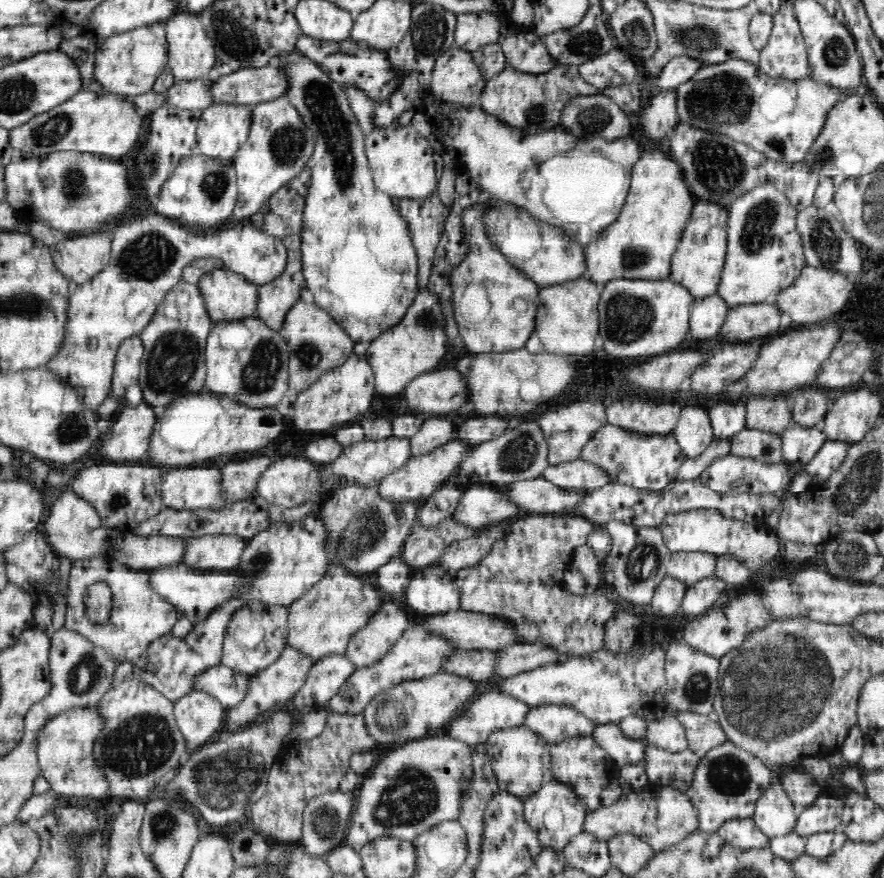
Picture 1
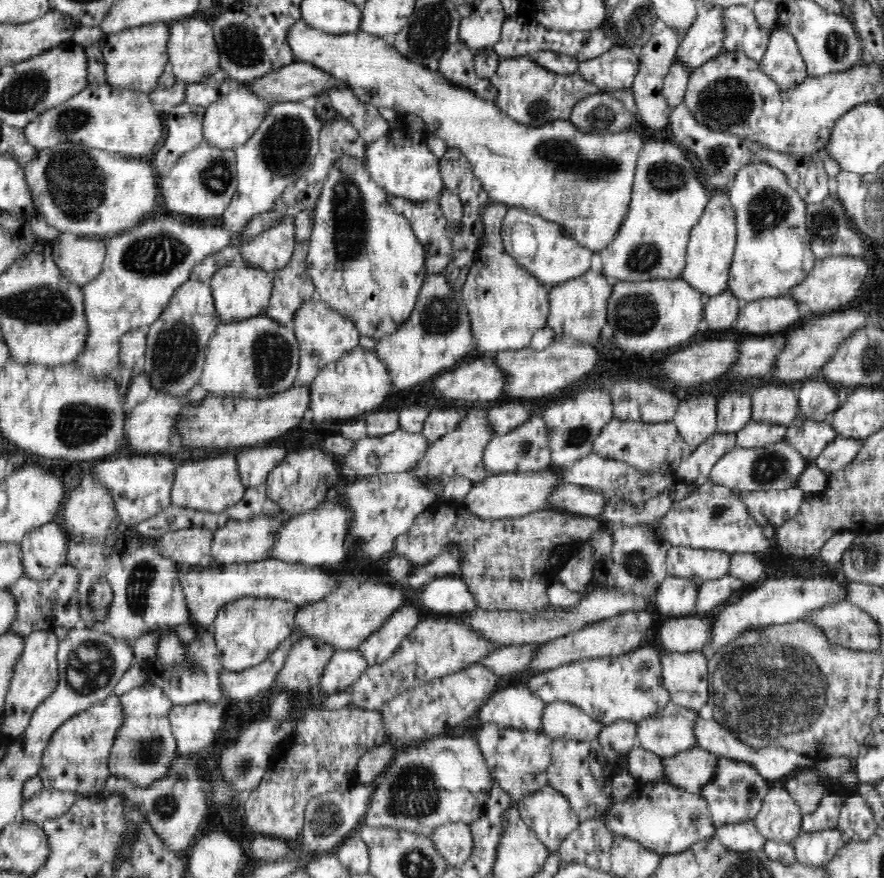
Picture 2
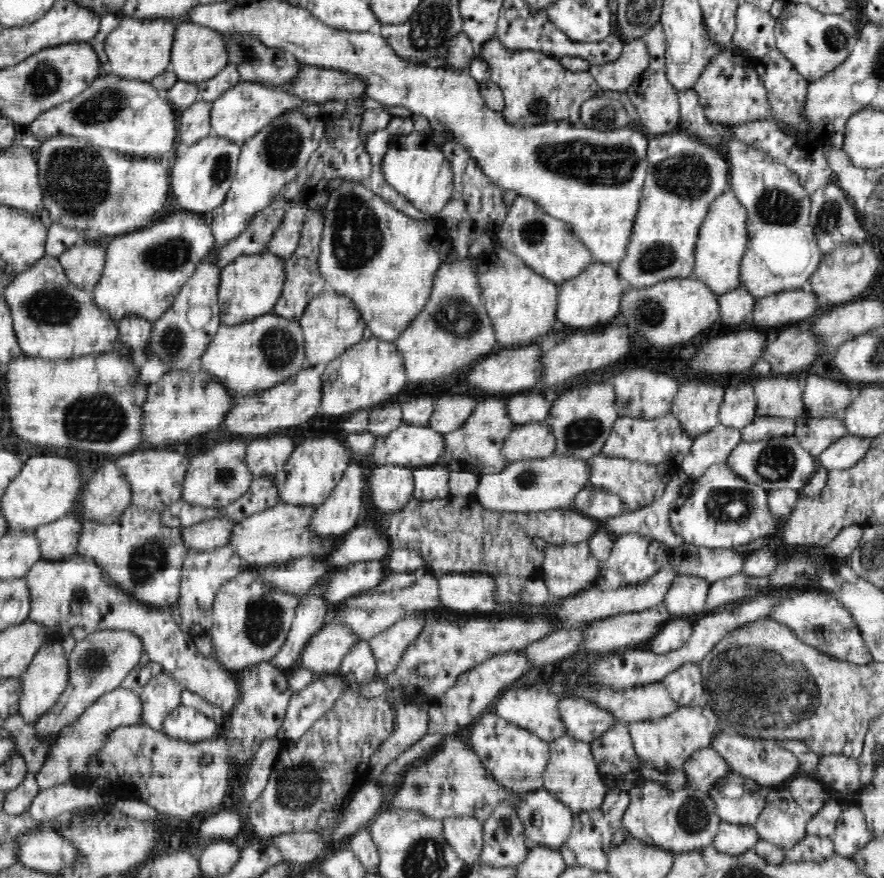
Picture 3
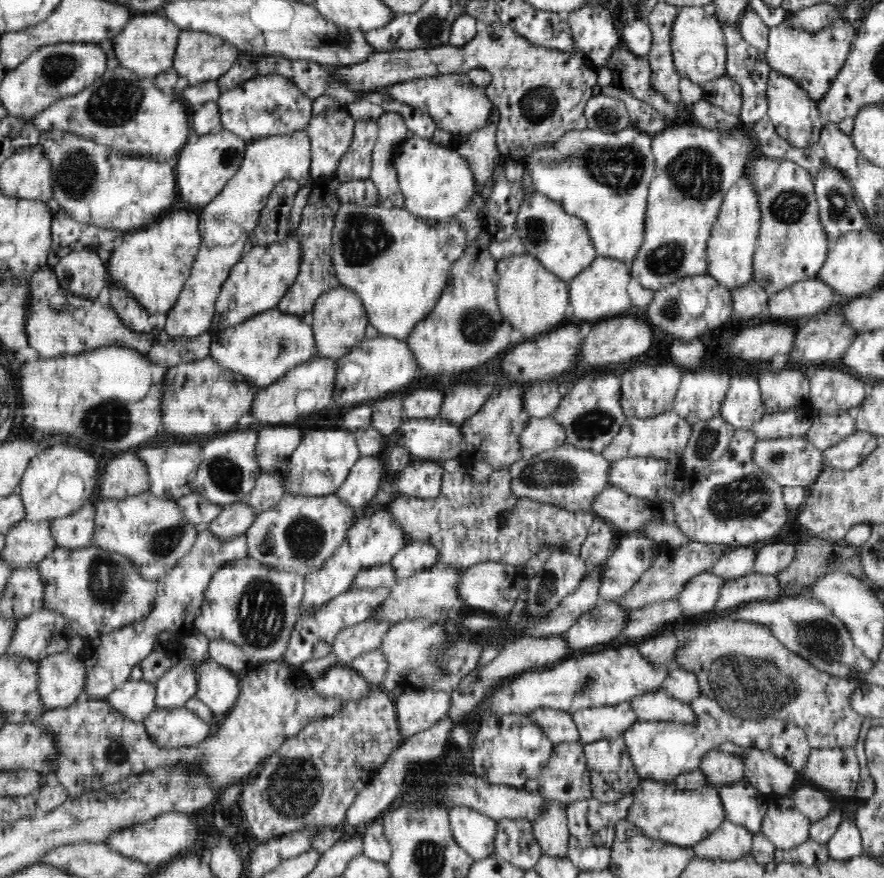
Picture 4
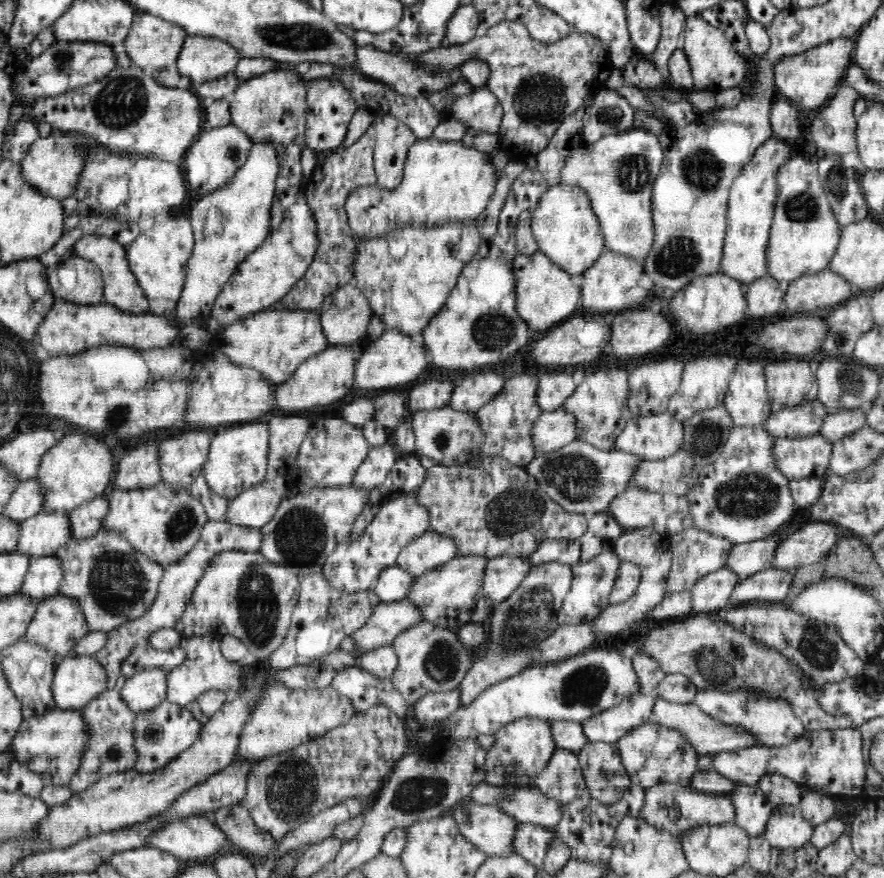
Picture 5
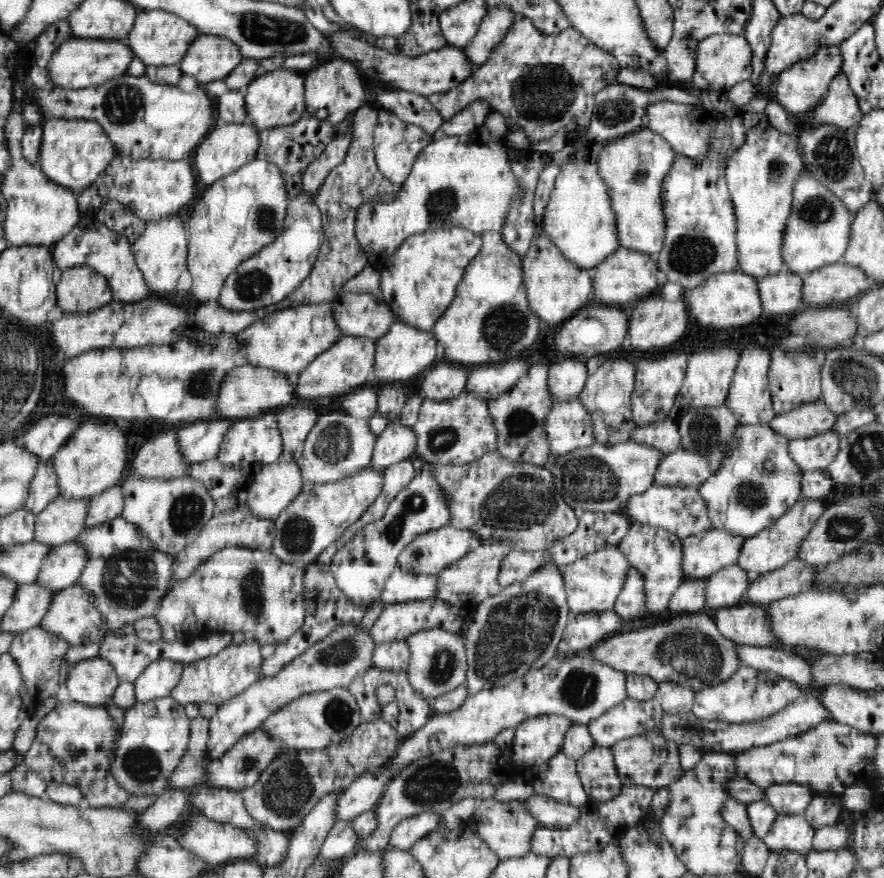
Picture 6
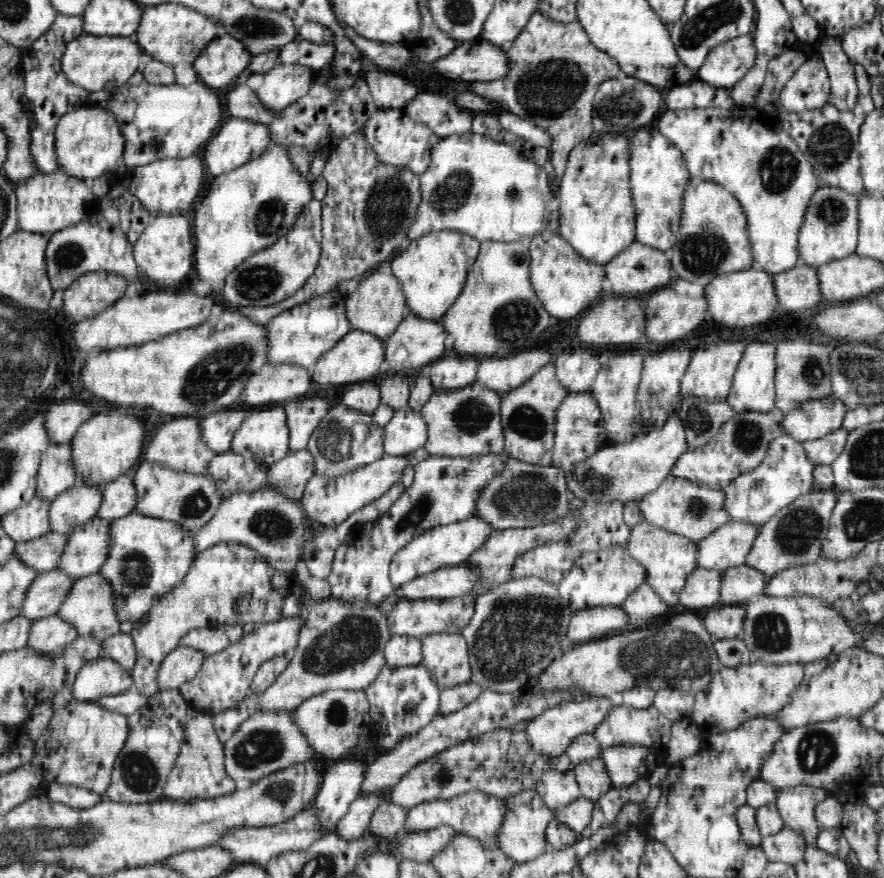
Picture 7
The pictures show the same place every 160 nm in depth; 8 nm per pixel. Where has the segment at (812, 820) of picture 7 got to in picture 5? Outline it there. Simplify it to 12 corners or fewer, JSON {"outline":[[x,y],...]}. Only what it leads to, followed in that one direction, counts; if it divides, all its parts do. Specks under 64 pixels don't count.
{"outline":[[779,773],[756,784],[774,805],[800,804],[805,789]]}

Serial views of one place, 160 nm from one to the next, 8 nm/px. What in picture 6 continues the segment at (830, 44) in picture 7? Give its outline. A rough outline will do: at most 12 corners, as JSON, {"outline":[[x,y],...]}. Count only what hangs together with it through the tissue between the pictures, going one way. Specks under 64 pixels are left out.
{"outline":[[842,70],[815,108],[810,124],[845,133],[863,116]]}

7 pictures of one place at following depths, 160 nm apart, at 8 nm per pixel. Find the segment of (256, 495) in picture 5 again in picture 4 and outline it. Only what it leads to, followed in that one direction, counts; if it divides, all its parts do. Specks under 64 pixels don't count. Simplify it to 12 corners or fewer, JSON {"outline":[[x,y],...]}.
{"outline":[[247,500],[223,506],[208,524],[220,540],[244,535],[256,520]]}

